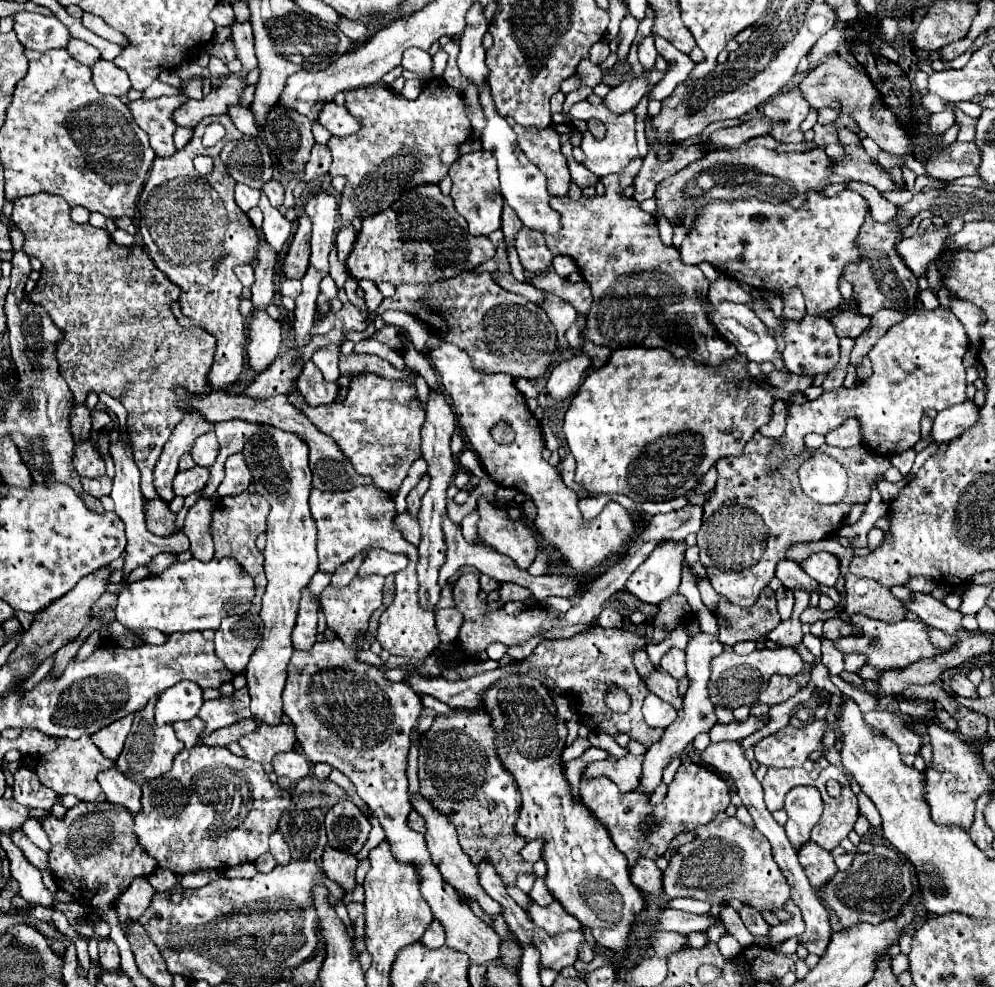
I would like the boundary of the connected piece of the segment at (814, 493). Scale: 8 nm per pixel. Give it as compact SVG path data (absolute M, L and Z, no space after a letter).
M815 453L798 470L802 490L816 502L834 504L846 494L844 468L824 453Z

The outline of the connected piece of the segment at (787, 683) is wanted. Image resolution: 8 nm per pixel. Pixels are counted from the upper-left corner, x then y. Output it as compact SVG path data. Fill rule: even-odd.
M802 672L798 676L772 676L772 680L768 682L768 688L760 694L758 700L766 706L776 706L776 704L786 702L808 684L810 680L808 674L810 672Z

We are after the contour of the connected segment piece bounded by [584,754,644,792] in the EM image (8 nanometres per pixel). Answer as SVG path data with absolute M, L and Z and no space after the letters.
M626 754L624 758L618 760L602 760L602 762L592 762L588 764L588 768L584 770L588 776L602 776L606 774L608 778L612 778L622 792L634 790L640 784L640 776L642 776L642 762L644 762L644 754L642 756L632 756Z

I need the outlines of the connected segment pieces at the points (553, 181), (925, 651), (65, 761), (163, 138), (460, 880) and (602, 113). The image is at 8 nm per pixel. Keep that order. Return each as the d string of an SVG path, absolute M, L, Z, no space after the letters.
M514 126L522 152L546 176L546 188L552 196L566 196L570 186L570 170L564 154L560 152L560 134L554 126L524 128Z
M854 614L851 621L860 626L864 630L864 636L856 638L856 636L848 636L848 638L840 638L834 640L834 646L842 652L842 654L864 654L868 656L868 666L876 668L876 670L892 670L896 666L910 666L912 662L920 660L920 658L928 658L934 656L936 652L942 652L938 648L934 648L928 640L926 634L926 624L920 620L902 620L896 624L888 624L884 621L870 619L862 614Z
M82 736L78 740L70 740L70 738L56 738L56 748L48 754L42 754L38 758L38 778L40 782L54 790L58 796L64 794L74 794L80 800L88 800L88 802L104 802L106 796L98 784L98 774L102 770L108 770L114 766L112 760L104 758L104 754L94 746L94 742L88 736Z
M186 94L160 96L150 102L148 100L130 102L130 110L136 124L150 136L150 146L158 156L172 156L174 152L172 136L176 132L176 122L172 120L172 112L176 112L176 108L184 104L184 100L188 100Z
M418 792L410 796L410 804L412 804L412 808L414 808L416 812L420 812L420 816L424 816L424 820L426 820L426 832L424 832L426 846L428 846L428 852L430 852L430 856L432 856L432 862L438 866L438 870L440 870L440 874L444 876L444 880L446 880L448 884L452 884L456 890L464 892L468 898L476 900L476 902L482 906L482 910L488 912L490 916L492 916L492 914L500 914L500 912L502 912L500 904L496 904L496 902L484 892L484 888L480 888L478 870L472 866L470 858L468 858L468 856L464 854L464 850L460 848L458 836L456 836L456 828L452 828L452 822L448 822L438 810L434 810L434 808L430 806L430 802L428 802L424 796L420 796Z
M582 100L578 104L572 106L570 110L572 118L576 120L600 120L604 126L606 126L606 136L602 140L596 140L588 130L584 132L584 138L582 138L582 144L580 148L584 150L584 166L596 174L598 178L602 176L608 176L608 174L614 174L614 172L622 172L634 158L638 158L638 148L636 148L636 130L634 130L634 112L626 112L622 116L614 116L612 112L608 112L608 108L604 104L600 106L592 106L590 102Z

